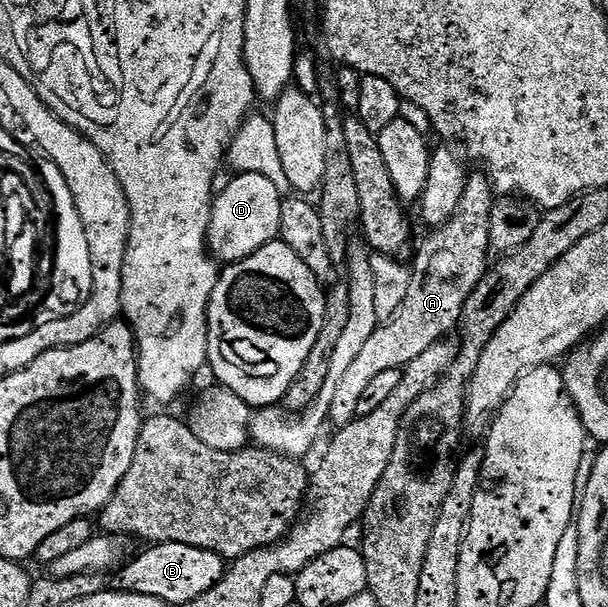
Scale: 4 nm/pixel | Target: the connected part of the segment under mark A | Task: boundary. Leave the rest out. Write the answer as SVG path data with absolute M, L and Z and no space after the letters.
M475 173L467 175L462 200L458 200L454 214L450 216L448 222L435 227L429 233L432 235L421 244L416 259L410 262L412 279L410 288L406 292L406 300L402 300L402 304L398 304L398 308L394 308L392 315L381 321L374 334L370 336L370 340L366 340L366 344L362 344L358 356L347 359L345 366L348 367L338 374L336 387L330 391L332 399L328 409L328 422L331 425L334 424L333 427L345 426L358 417L358 400L362 400L362 391L366 388L366 384L370 384L370 380L374 376L378 376L379 373L386 370L400 370L409 362L413 362L426 348L430 348L434 343L448 336L451 330L453 333L457 329L470 292L474 292L474 288L482 280L482 276L490 265L490 218L494 191L492 183L488 181L487 174Z

